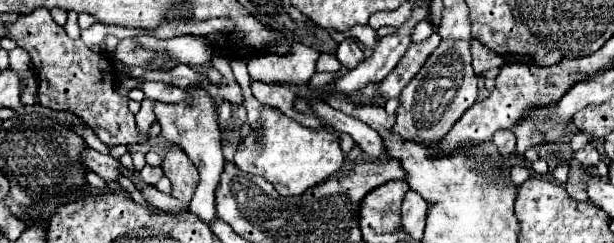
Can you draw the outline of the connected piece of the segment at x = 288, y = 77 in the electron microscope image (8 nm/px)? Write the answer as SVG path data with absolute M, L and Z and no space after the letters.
M291 43L291 49L287 55L261 55L247 61L249 75L253 81L263 83L293 83L293 85L305 85L309 83L315 63L319 59L319 49L303 45L303 43Z

